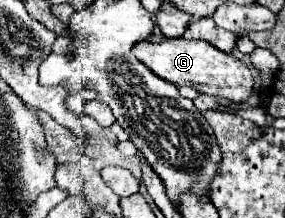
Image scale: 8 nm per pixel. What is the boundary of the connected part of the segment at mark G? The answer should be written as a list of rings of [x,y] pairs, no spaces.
[[[162,38],[160,42],[142,40],[134,44],[134,56],[146,64],[160,78],[176,84],[176,86],[194,86],[198,92],[228,98],[232,102],[242,102],[248,98],[254,86],[254,78],[250,68],[232,54],[220,52],[202,40],[186,40],[186,38]]]

